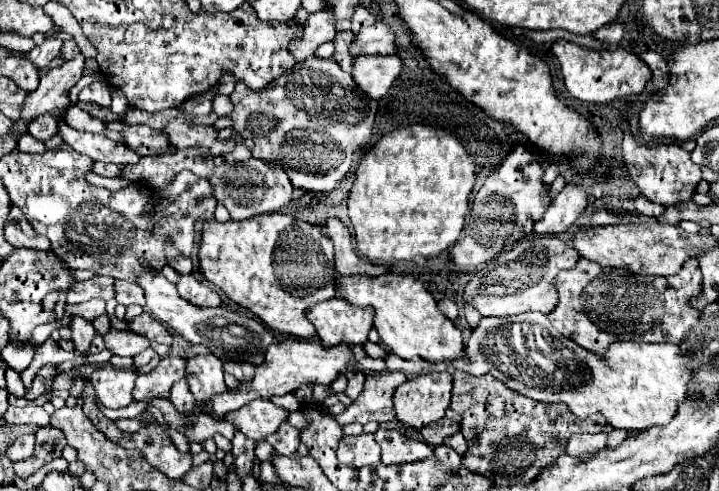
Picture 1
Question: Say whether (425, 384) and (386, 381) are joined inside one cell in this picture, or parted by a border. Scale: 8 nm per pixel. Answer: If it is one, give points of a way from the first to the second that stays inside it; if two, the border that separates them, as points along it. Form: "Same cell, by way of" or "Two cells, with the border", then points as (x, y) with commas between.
Two cells, with the border (396, 421), (396, 410), (393, 404), (393, 396), (395, 390), (401, 384), (404, 384), (404, 381), (407, 381), (408, 377)

